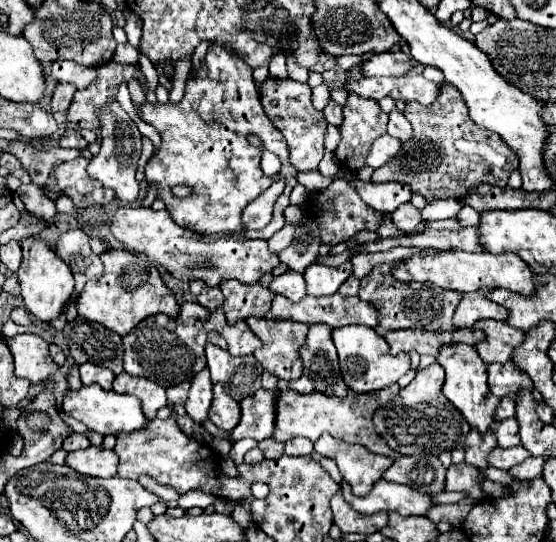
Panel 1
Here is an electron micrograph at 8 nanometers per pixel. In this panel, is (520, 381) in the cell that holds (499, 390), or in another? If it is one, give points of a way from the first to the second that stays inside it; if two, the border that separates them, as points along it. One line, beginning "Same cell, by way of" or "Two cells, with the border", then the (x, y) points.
Same cell, by way of (509, 389)

